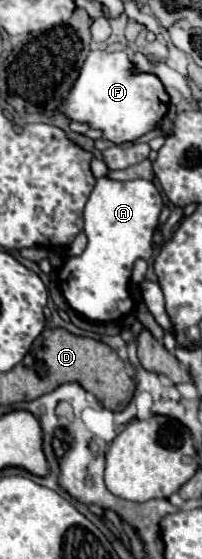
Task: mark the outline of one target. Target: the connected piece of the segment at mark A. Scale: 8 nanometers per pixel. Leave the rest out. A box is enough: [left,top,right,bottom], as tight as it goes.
[58,177,162,323]

